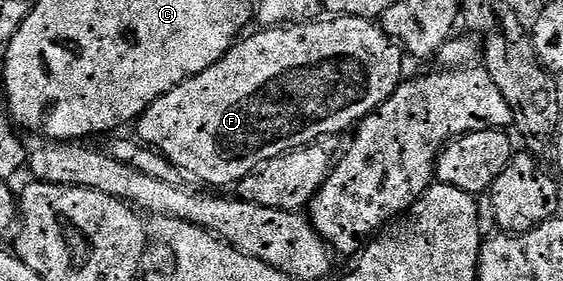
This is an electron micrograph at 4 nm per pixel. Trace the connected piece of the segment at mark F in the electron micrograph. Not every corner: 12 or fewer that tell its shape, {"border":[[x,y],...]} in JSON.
{"border":[[367,16],[268,26],[139,139],[216,190],[351,129],[405,75]]}

